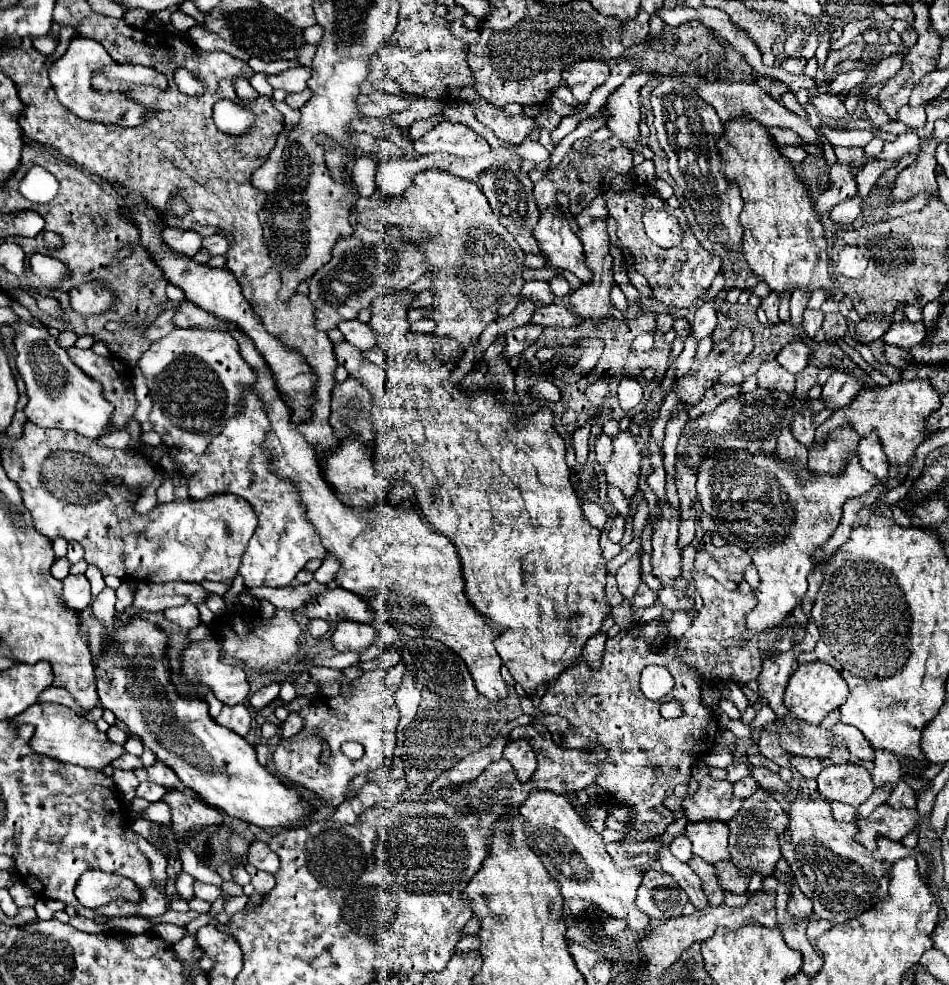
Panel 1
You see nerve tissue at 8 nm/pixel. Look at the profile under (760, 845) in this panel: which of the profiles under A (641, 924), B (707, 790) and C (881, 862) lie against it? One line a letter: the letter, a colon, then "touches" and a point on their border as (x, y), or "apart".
A: apart
B: touches (737, 812)
C: touches (783, 832)

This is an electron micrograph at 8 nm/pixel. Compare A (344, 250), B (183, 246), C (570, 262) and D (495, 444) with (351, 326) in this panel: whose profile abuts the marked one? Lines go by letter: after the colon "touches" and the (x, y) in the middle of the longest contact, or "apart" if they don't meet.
A: touches (345, 320)
B: apart
C: apart
D: touches (374, 331)

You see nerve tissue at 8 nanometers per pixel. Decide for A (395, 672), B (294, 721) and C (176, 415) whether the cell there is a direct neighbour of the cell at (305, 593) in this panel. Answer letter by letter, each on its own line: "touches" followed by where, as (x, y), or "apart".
A: apart
B: apart
C: touches (267, 586)

